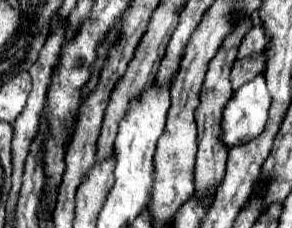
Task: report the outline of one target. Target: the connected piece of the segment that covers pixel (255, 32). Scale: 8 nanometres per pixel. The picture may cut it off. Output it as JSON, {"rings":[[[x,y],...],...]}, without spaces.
{"rings":[[[256,19],[256,25],[246,33],[246,37],[242,39],[242,43],[238,47],[238,57],[242,59],[242,57],[248,57],[248,55],[264,53],[266,43],[268,43],[268,35],[264,33],[262,23]]]}

